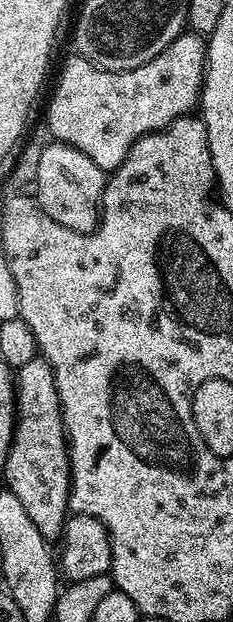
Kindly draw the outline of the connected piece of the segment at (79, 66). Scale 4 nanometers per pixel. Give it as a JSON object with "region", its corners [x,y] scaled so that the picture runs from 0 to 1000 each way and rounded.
{"region":[[[785,50],[670,93],[528,116],[468,116],[416,109],[356,90],[305,87],[249,122],[249,137],[232,141],[232,156],[215,161],[215,175],[197,180],[197,199],[236,227],[288,232],[343,248],[378,248],[412,267],[446,278],[476,278],[532,260],[549,241],[605,219],[639,212],[678,212],[721,204],[755,190],[811,186],[854,172],[867,159],[867,124],[884,106],[884,64],[845,51]]]}

